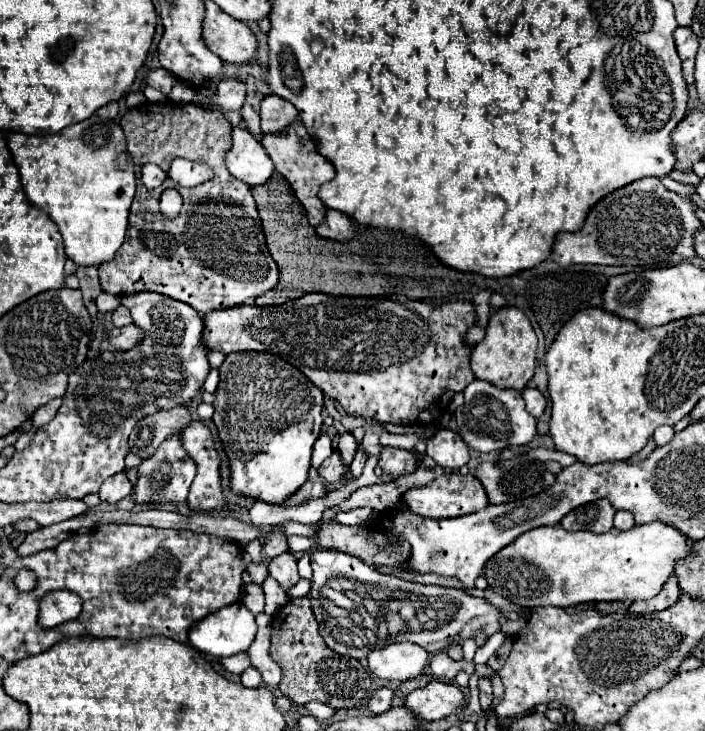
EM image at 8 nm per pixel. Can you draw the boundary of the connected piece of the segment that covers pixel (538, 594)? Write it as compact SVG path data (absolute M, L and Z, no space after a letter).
M649 523L643 527L633 527L629 531L611 529L603 535L569 533L559 525L537 527L519 535L515 543L509 543L499 553L495 553L485 565L485 579L495 593L509 599L511 603L529 609L539 605L569 607L587 601L637 601L655 597L673 573L675 561L685 557L687 551L687 539L677 533L675 527L665 523Z

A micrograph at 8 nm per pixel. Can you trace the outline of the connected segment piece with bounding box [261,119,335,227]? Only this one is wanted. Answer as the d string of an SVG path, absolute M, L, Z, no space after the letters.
M297 119L289 129L287 133L275 133L275 135L263 135L263 147L265 151L271 155L273 163L275 163L275 169L291 183L297 199L303 203L305 211L307 211L307 217L309 217L309 223L313 227L317 227L323 219L325 219L325 211L327 207L323 205L323 201L319 199L319 189L323 183L331 181L335 177L335 167L329 159L325 159L319 151L317 151L317 145L315 145L315 139L309 137L305 125L301 119Z

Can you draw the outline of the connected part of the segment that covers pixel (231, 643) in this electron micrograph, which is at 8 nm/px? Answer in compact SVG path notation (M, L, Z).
M233 603L195 623L189 631L189 641L201 653L229 657L247 651L255 639L255 633L255 615L243 603Z

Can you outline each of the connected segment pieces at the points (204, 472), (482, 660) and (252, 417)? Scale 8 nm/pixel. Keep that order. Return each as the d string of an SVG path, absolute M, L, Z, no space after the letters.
M193 421L181 431L181 445L191 459L197 461L199 471L189 489L187 505L191 511L221 511L227 505L221 483L221 459L213 445L209 427L203 421Z
M500 631L493 634L484 646L477 649L473 662L475 664L486 664L489 658L508 638L509 636L507 634Z
M239 351L225 355L219 373L221 381L213 401L213 421L231 461L231 489L237 495L249 495L253 499L279 505L287 495L293 495L307 481L313 445L319 439L323 425L323 393L299 369L277 355L261 351Z

